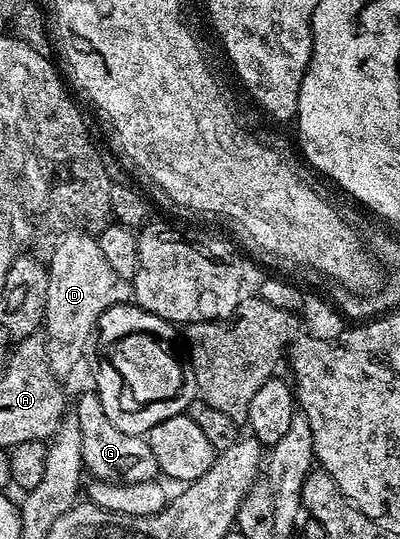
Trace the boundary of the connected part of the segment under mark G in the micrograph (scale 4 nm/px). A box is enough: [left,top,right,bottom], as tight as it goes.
[74,391,158,482]

